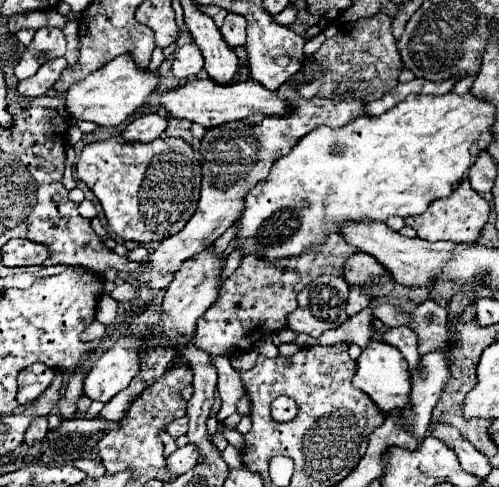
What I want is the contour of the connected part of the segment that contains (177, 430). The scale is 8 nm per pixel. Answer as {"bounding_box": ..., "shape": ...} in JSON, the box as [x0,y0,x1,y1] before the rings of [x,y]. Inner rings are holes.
{"bounding_box":[165,416,186,439],"shape":[[[186,416],[170,422],[165,429],[174,439],[186,434]]]}

